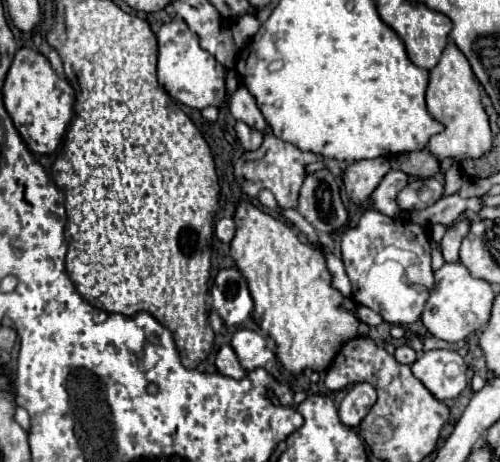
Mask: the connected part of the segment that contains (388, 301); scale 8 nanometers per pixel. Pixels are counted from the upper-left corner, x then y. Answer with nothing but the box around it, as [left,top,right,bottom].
[341,209,433,325]

